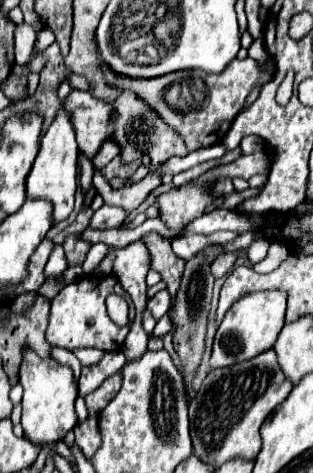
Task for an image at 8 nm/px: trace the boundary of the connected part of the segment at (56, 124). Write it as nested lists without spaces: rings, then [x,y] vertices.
[[[64,108],[56,114],[52,126],[40,142],[40,152],[32,164],[32,170],[26,178],[26,198],[28,200],[48,200],[52,204],[52,220],[54,224],[66,220],[74,208],[74,192],[76,192],[76,166],[78,166],[78,146],[74,138],[74,128],[70,124],[68,112]]]

